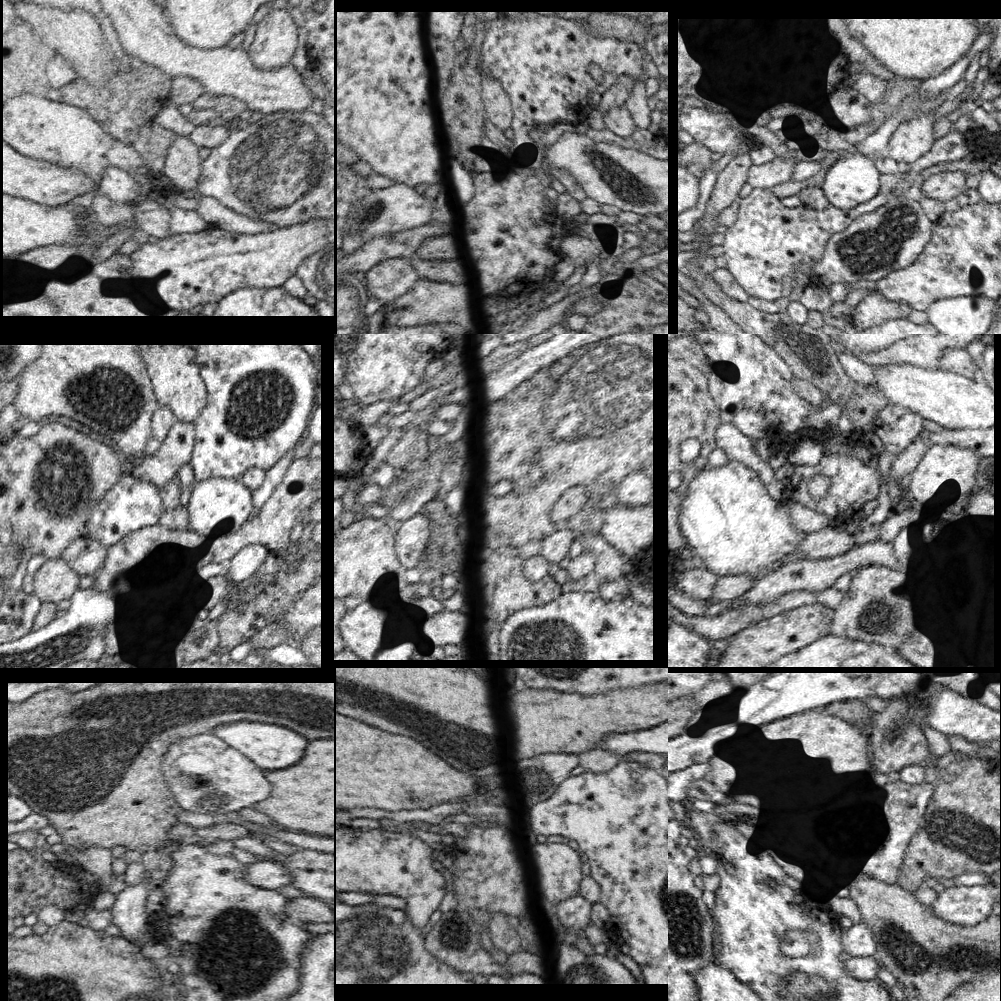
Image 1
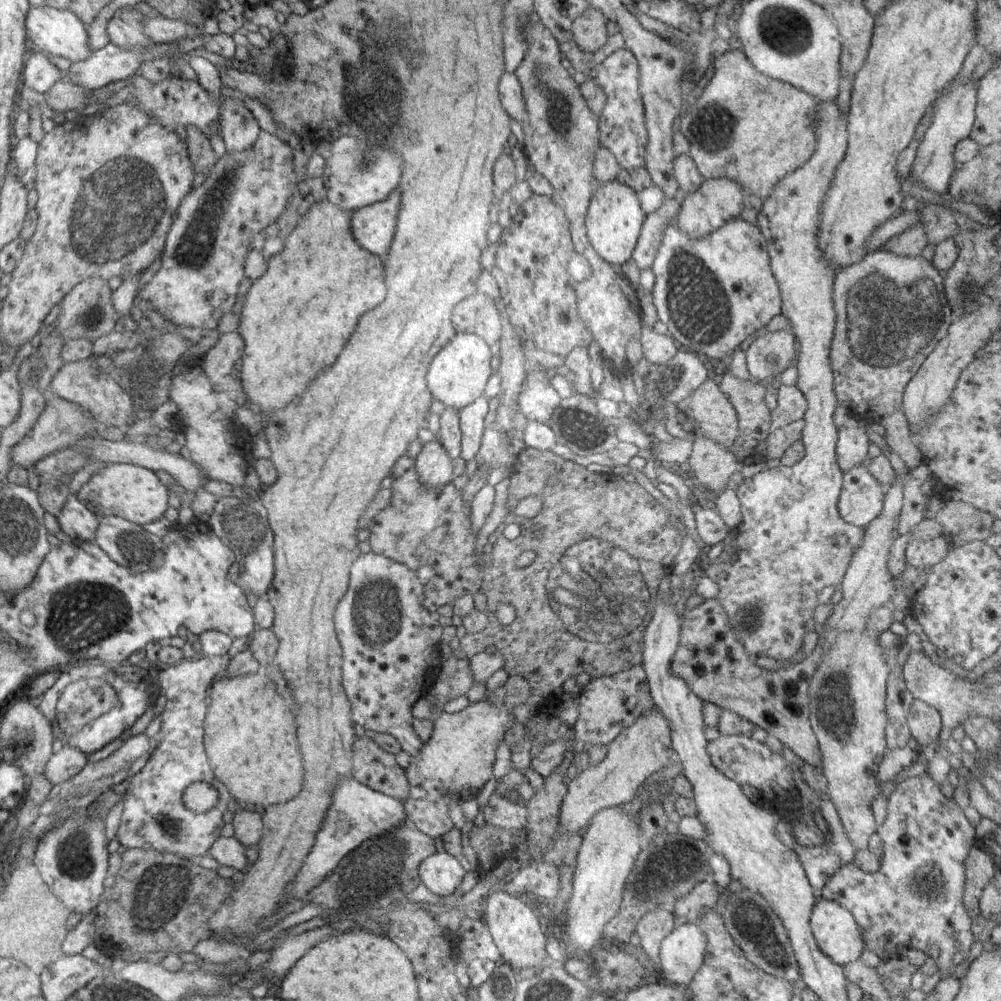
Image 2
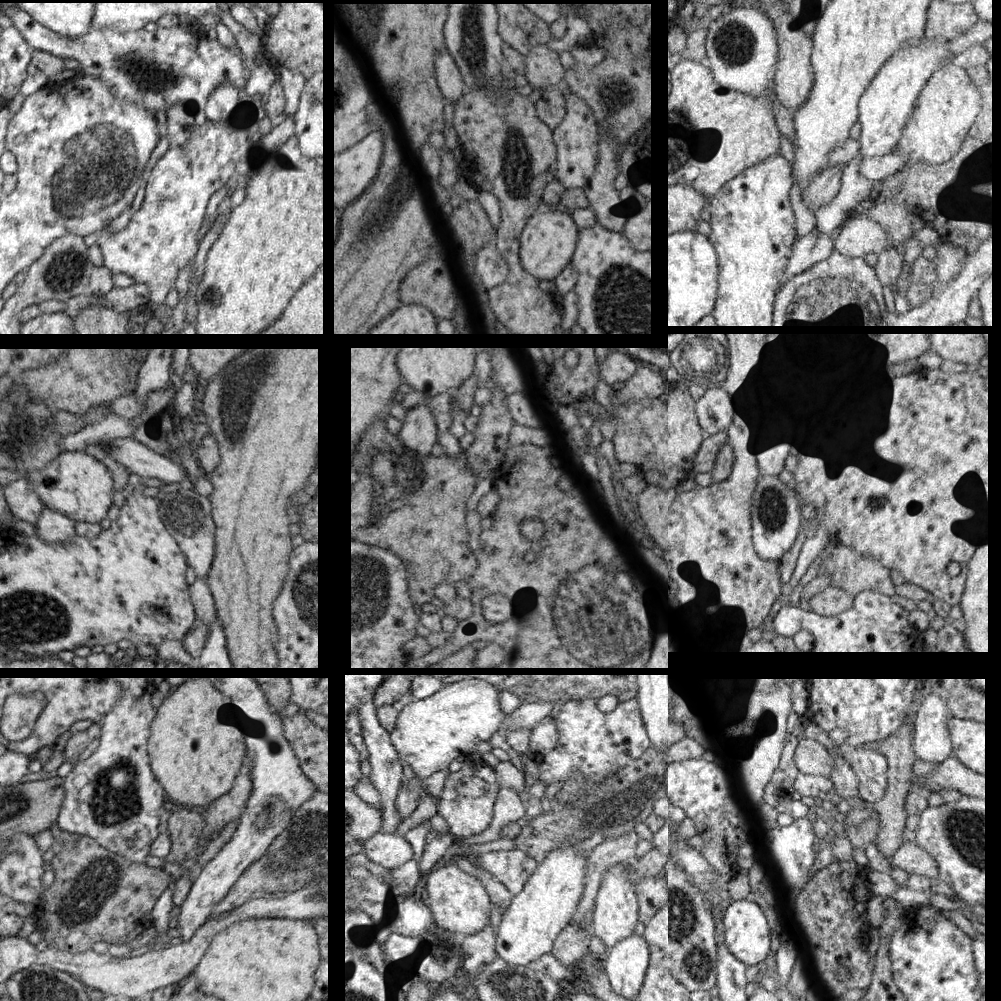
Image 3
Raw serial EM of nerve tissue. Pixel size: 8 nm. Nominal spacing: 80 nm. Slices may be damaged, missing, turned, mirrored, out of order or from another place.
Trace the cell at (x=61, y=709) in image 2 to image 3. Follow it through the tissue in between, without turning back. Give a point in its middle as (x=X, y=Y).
(x=22, y=710)

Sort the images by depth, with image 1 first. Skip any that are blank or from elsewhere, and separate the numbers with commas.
1, 3, 2

